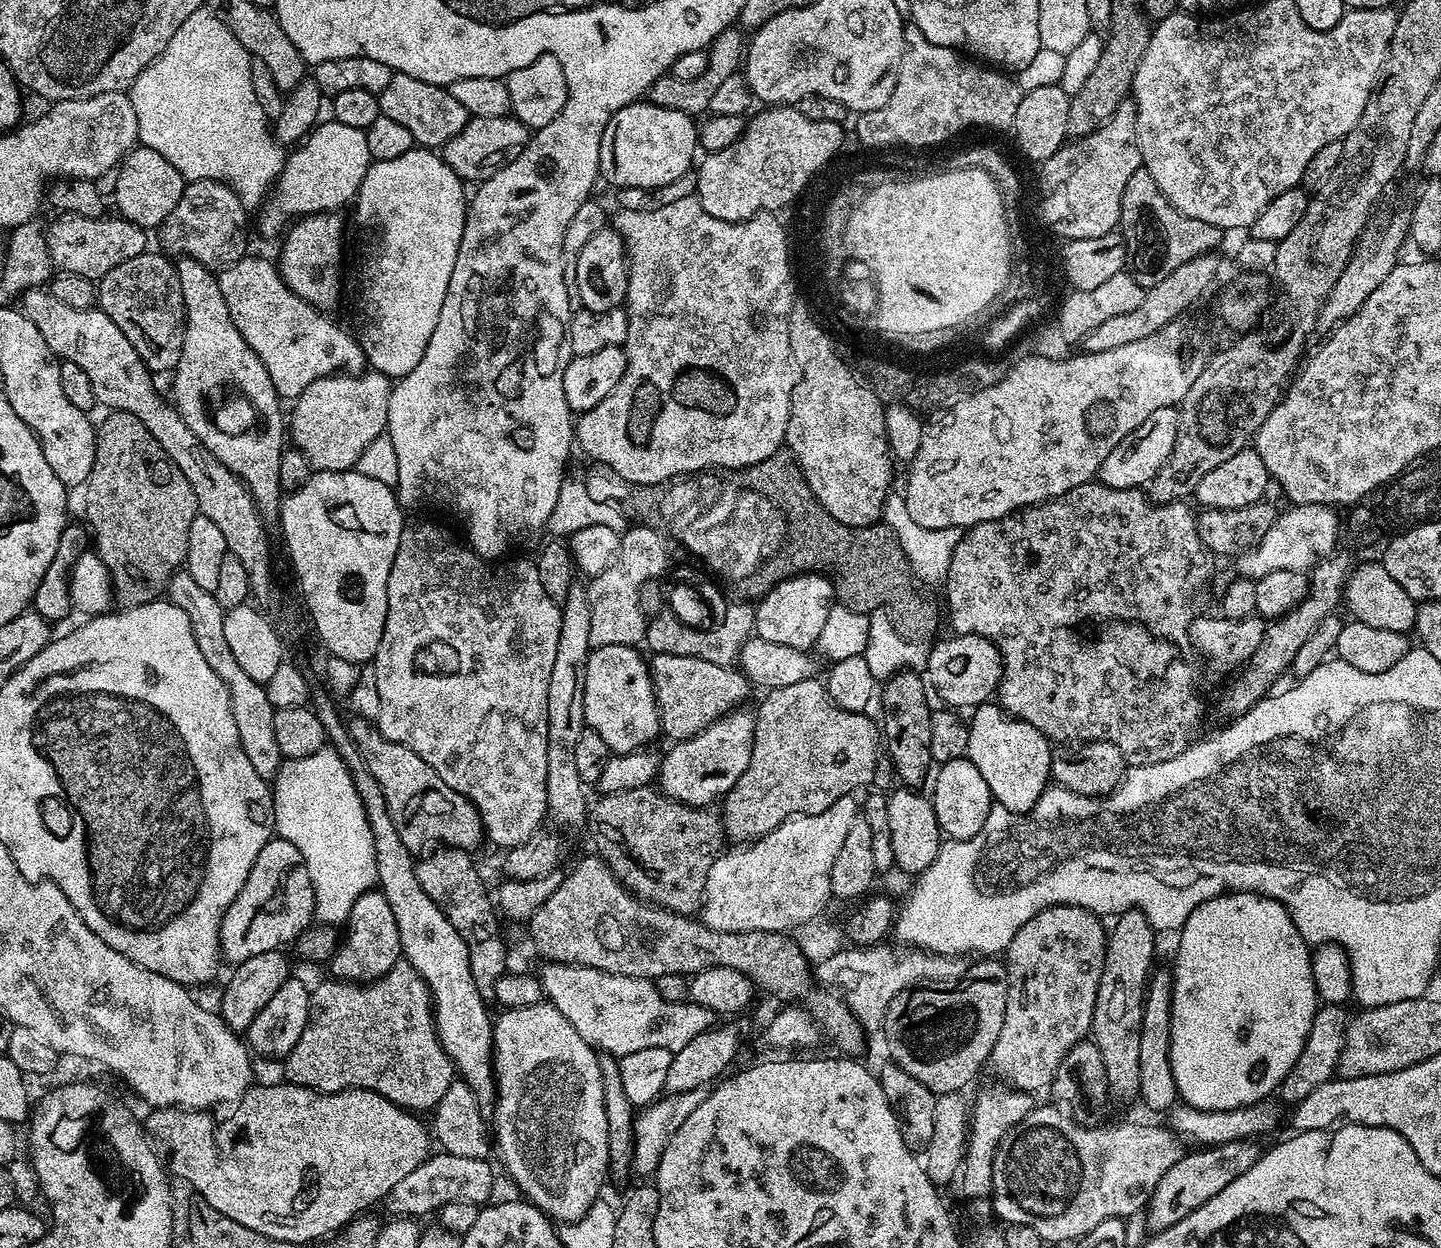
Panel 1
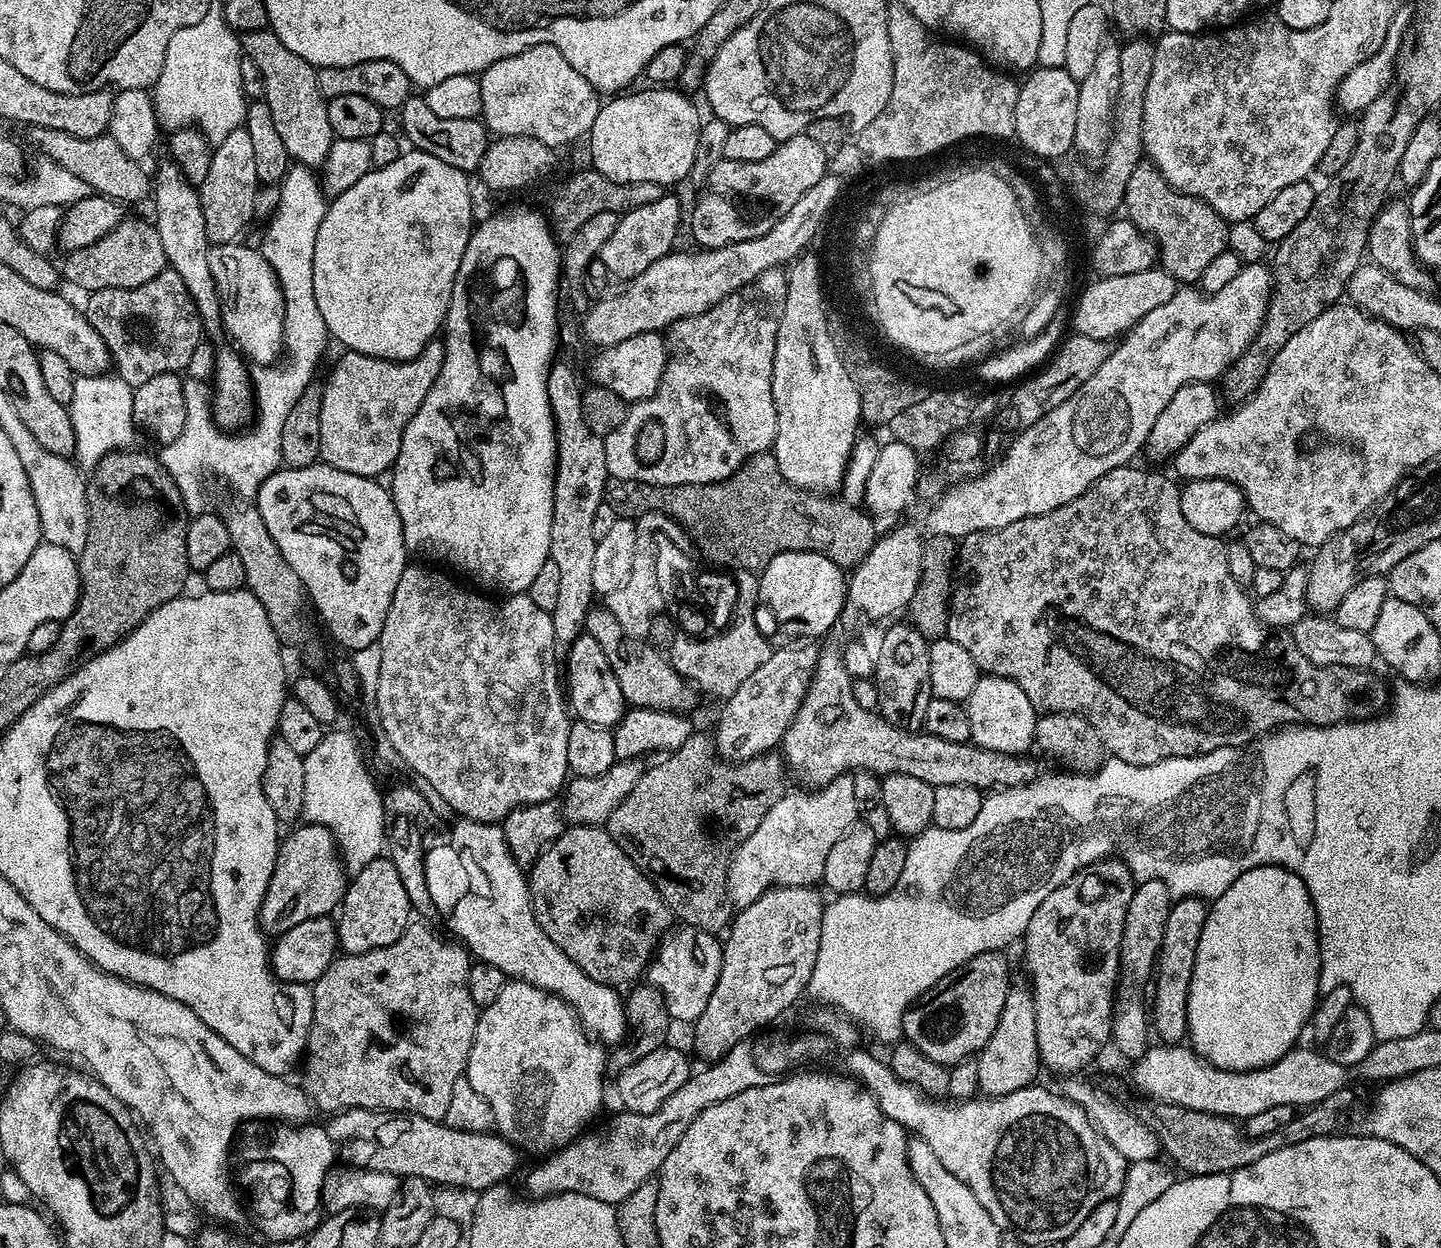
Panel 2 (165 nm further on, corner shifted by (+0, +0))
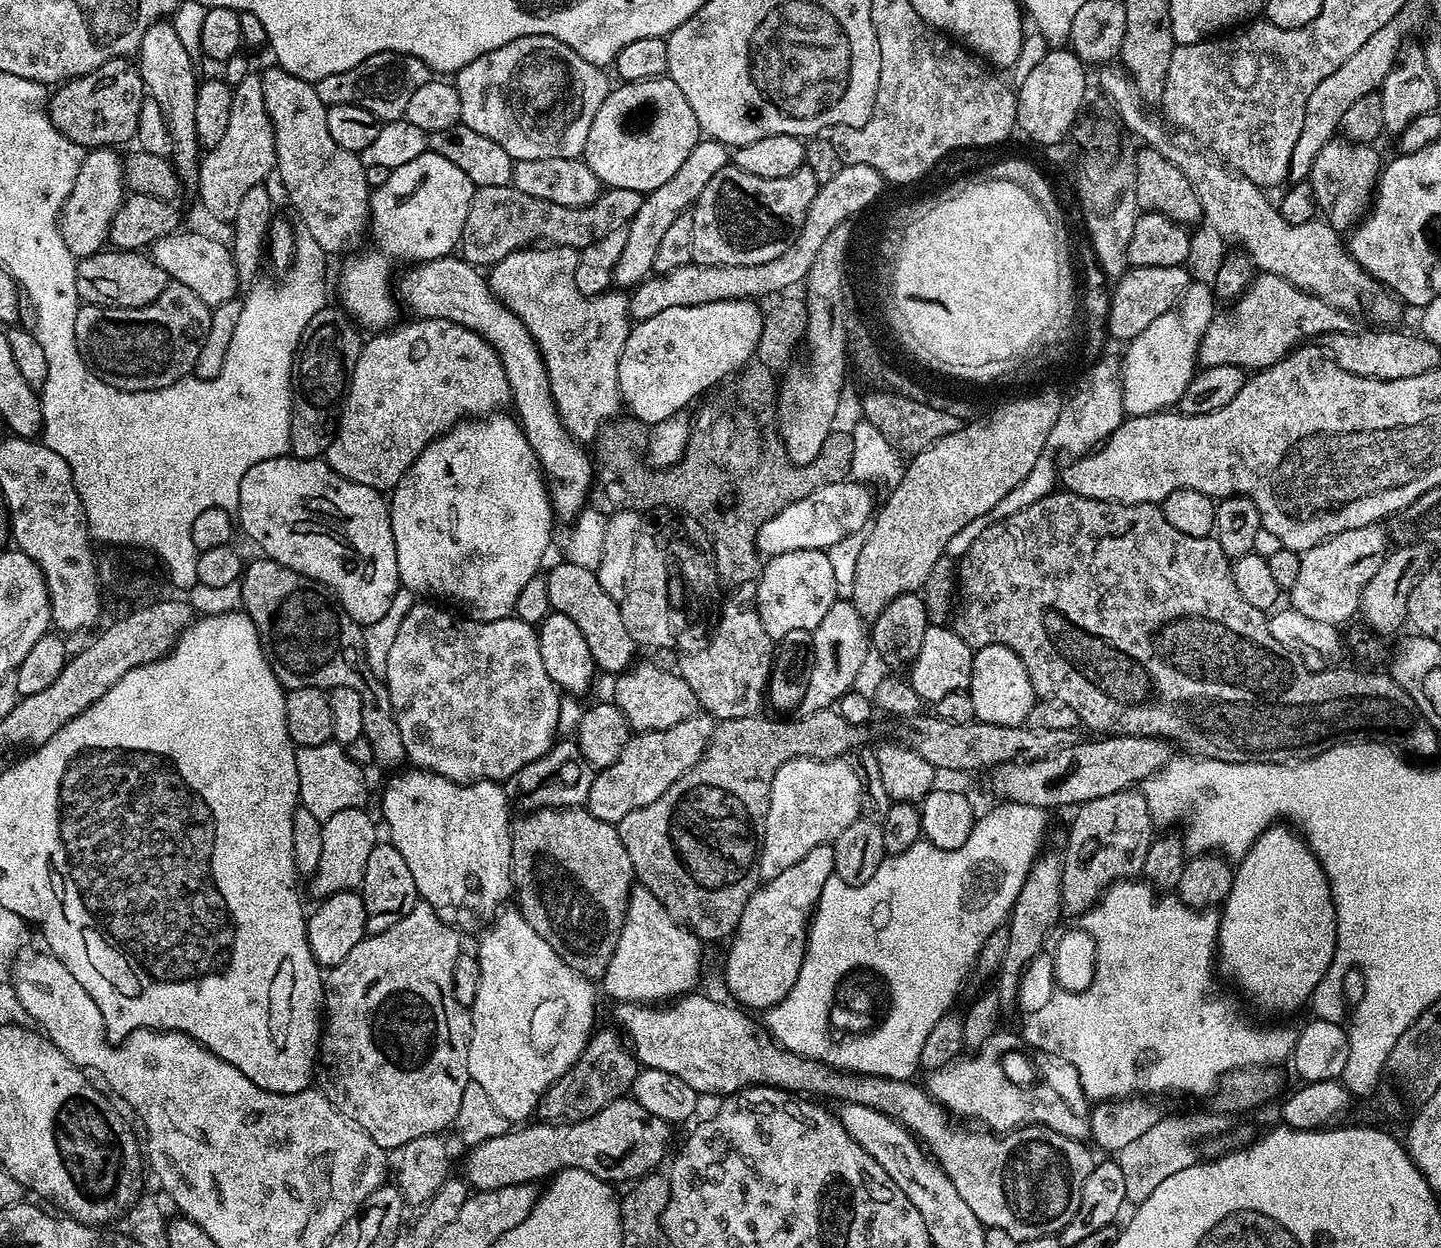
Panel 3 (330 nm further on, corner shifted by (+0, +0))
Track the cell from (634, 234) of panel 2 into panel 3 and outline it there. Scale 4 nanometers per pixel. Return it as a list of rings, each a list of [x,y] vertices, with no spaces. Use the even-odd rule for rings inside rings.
[[[701,138],[690,150],[686,162],[678,166],[678,174],[674,178],[666,178],[662,186],[658,186],[653,192],[647,193],[642,202],[642,210],[634,214],[634,218],[626,225],[626,246],[622,250],[622,258],[618,258],[616,267],[612,269],[611,279],[616,279],[615,287],[620,290],[635,289],[637,284],[643,284],[649,279],[650,273],[655,266],[655,259],[658,253],[658,246],[665,237],[666,230],[673,225],[683,211],[691,209],[696,199],[706,190],[706,182],[718,174],[718,170],[729,167],[730,149],[728,145],[711,138]]]

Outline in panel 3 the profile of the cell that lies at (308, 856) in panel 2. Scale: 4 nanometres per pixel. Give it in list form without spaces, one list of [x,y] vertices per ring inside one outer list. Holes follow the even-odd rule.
[[[363,808],[339,810],[322,824],[322,859],[318,870],[310,877],[312,892],[316,898],[327,898],[336,892],[350,892],[359,889],[366,874],[366,862],[370,850],[378,843],[376,824]]]

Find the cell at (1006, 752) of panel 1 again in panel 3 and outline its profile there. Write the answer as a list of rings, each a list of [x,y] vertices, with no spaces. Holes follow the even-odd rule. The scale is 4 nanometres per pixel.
[[[1001,644],[975,649],[972,658],[972,680],[968,683],[966,691],[972,695],[976,719],[983,724],[994,726],[1023,725],[1032,705],[1038,699],[1026,674],[1026,666],[1022,666],[1022,658],[1018,658],[1014,650]]]

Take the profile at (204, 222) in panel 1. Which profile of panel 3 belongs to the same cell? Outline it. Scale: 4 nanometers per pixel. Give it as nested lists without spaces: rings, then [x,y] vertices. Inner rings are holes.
[[[249,74],[232,88],[226,134],[222,134],[218,146],[203,153],[200,161],[196,192],[201,206],[216,220],[232,221],[242,198],[255,184],[264,184],[267,176],[273,175],[275,167],[276,143],[270,114],[266,114],[266,102],[262,98],[262,82],[259,75]]]

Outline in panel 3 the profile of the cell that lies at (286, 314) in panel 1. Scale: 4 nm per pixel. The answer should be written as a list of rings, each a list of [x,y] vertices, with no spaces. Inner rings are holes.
[[[178,230],[173,236],[158,238],[158,242],[154,242],[150,249],[153,262],[162,266],[162,270],[166,270],[168,277],[175,283],[190,286],[190,290],[194,290],[194,294],[198,294],[198,298],[202,298],[202,302],[209,306],[234,299],[238,285],[229,245],[204,232],[184,231]]]

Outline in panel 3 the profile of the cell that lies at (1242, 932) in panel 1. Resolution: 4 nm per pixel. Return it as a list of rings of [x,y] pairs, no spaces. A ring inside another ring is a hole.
[[[1273,826],[1262,833],[1254,842],[1254,846],[1244,856],[1239,857],[1234,868],[1234,886],[1230,886],[1230,894],[1224,899],[1220,912],[1220,939],[1218,941],[1218,968],[1225,972],[1236,983],[1236,988],[1256,1008],[1264,1012],[1296,1012],[1300,1007],[1309,1003],[1314,986],[1322,982],[1322,974],[1331,966],[1336,949],[1336,911],[1332,901],[1332,891],[1328,885],[1326,874],[1312,853],[1308,841],[1300,835],[1299,831],[1288,826]]]

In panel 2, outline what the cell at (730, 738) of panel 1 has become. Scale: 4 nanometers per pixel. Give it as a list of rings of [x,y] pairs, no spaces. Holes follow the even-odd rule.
[[[780,648],[771,653],[767,664],[758,666],[735,693],[723,701],[724,709],[716,720],[716,751],[726,760],[739,762],[773,751],[781,743],[802,702],[816,670],[815,651],[808,648]]]

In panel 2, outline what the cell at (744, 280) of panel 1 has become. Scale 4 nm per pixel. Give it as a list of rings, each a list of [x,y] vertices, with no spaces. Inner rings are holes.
[[[783,267],[771,268],[763,272],[756,280],[750,281],[744,288],[722,298],[722,302],[718,302],[705,312],[673,321],[666,332],[666,348],[670,355],[667,357],[664,372],[660,375],[658,390],[650,398],[635,401],[622,417],[619,426],[609,436],[604,437],[606,466],[611,479],[633,480],[639,484],[654,484],[665,488],[673,488],[675,484],[715,484],[718,480],[725,480],[727,476],[734,475],[749,456],[756,456],[759,452],[767,452],[771,449],[776,433],[774,394],[772,393],[774,342],[778,334],[778,322],[782,318],[782,306],[786,302],[787,289],[788,277],[785,269]]]

